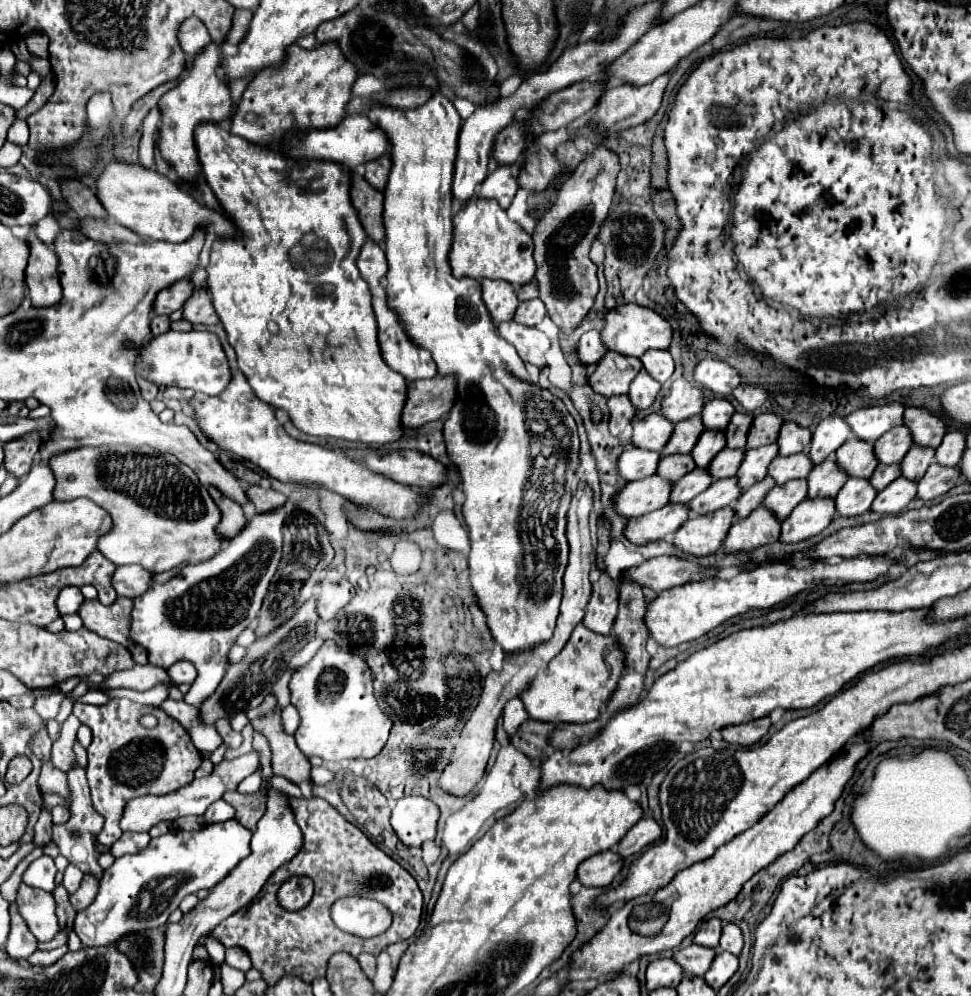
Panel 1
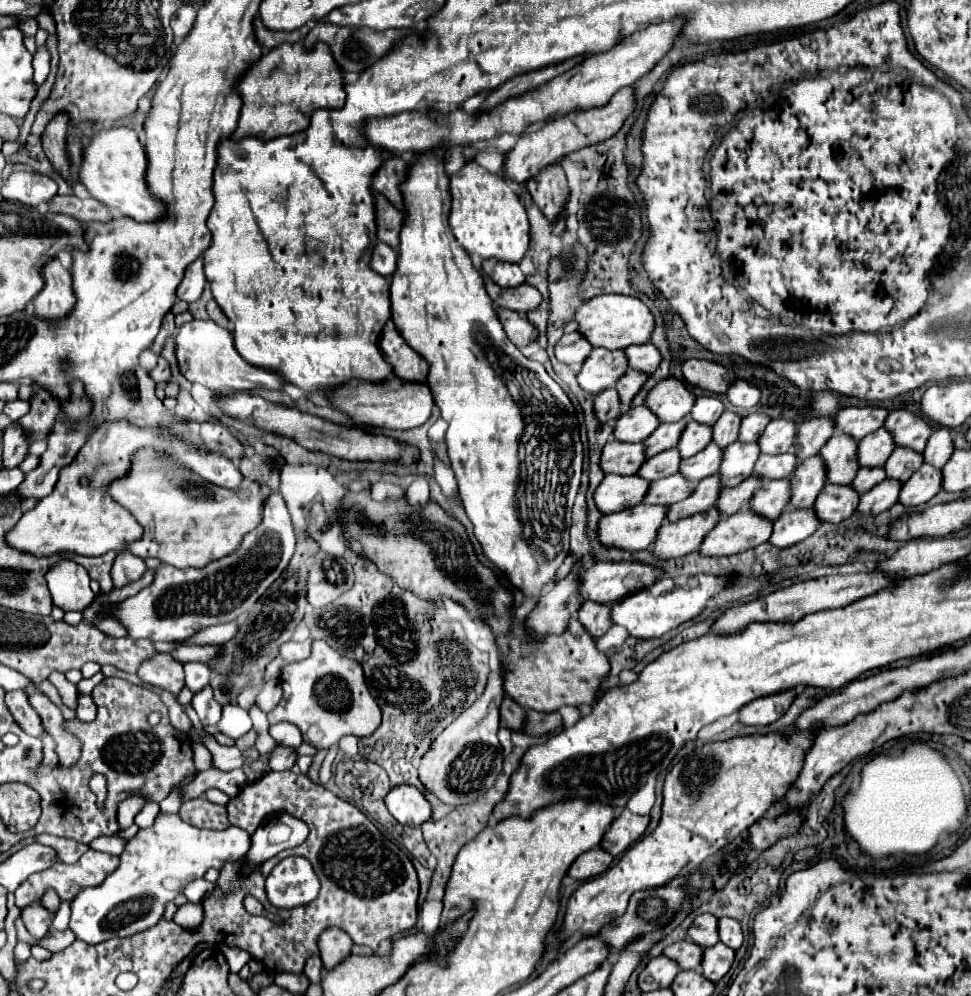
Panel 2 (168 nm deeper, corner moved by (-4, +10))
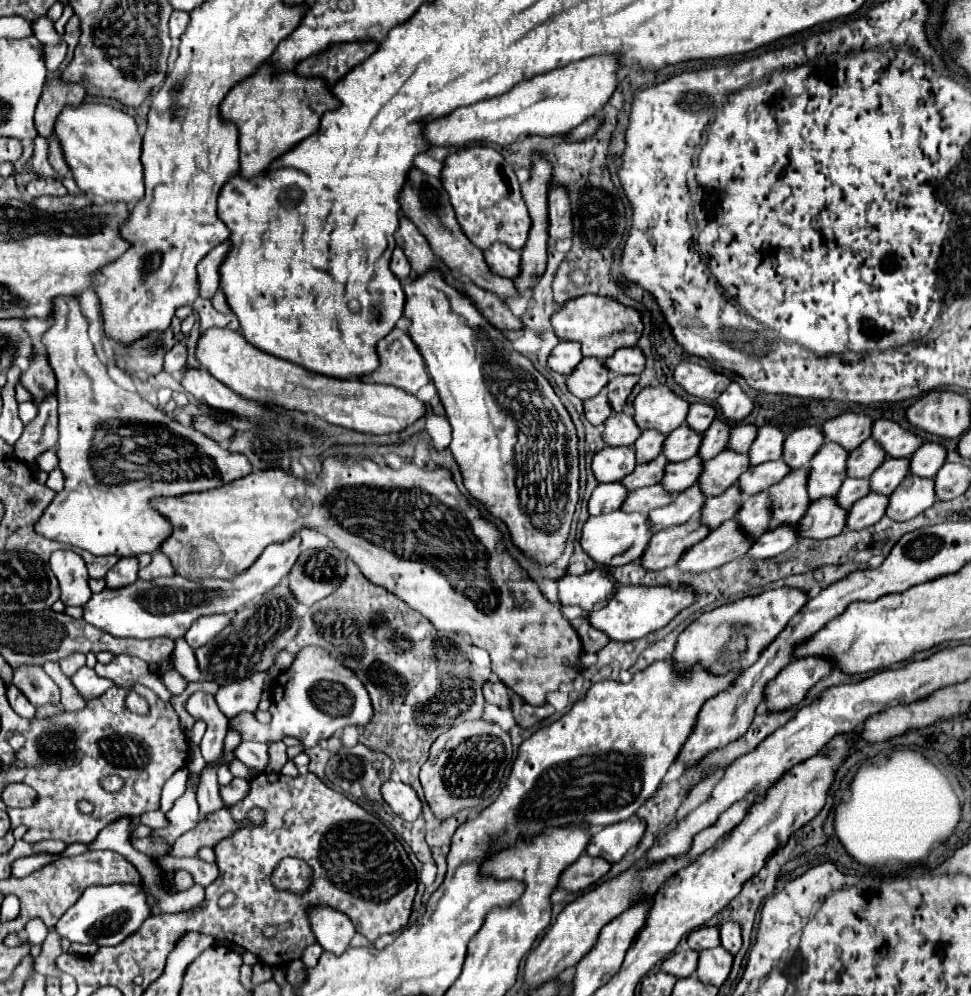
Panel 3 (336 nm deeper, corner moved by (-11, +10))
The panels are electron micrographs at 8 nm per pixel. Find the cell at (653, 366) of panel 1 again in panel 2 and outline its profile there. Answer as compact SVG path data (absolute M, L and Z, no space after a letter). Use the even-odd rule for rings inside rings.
M653 343L629 345L629 349L625 349L625 353L627 353L631 369L645 371L649 375L653 375L661 363L661 351Z

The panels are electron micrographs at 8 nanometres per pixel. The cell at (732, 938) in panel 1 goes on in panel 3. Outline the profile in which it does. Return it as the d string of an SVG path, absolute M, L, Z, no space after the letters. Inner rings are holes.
M728 921L720 925L720 945L732 955L738 953L738 949L742 947L742 929L738 923Z

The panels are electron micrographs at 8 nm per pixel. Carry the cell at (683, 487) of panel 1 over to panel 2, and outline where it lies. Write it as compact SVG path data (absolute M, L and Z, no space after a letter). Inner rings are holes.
M675 473L661 481L653 481L645 495L645 503L669 507L669 505L689 497L689 493L693 493L693 483L685 481L685 477L681 477L681 473Z

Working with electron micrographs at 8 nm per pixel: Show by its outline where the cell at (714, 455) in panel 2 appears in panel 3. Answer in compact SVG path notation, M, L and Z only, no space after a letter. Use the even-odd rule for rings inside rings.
M698 455L688 461L668 463L660 483L664 485L664 489L668 489L668 493L680 493L696 483L696 479L700 475L700 463L702 463L702 459Z

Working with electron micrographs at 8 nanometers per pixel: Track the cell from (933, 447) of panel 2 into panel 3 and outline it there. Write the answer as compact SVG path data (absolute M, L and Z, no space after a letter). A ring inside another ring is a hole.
M924 443L910 457L910 475L934 477L946 459L946 449L938 443Z

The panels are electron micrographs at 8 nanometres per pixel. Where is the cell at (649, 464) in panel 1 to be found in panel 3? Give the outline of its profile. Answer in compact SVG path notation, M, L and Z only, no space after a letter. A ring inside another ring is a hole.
M604 447L592 457L592 473L598 483L614 483L632 473L636 457L632 447Z

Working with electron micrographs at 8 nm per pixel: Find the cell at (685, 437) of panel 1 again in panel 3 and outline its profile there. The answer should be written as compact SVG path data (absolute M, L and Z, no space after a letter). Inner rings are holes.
M650 429L650 431L642 431L640 439L636 439L636 443L634 443L636 463L642 465L642 463L648 463L648 461L652 461L654 457L658 457L660 451L662 451L664 437L666 437L666 435L656 433L654 429Z

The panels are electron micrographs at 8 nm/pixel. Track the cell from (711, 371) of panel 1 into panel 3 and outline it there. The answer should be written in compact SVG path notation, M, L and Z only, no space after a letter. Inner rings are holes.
M688 361L674 369L674 381L688 395L704 401L716 401L716 397L730 385L730 379L724 373Z

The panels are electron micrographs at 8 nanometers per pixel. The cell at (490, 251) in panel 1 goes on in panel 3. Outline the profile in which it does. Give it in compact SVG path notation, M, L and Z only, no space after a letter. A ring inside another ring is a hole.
M484 143L460 147L444 159L440 181L448 191L456 219L472 245L488 249L494 241L502 241L516 251L524 247L530 231L530 215L522 201L512 165L494 147Z

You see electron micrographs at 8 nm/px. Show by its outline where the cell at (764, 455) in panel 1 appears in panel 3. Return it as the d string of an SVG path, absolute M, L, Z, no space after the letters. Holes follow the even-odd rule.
M722 451L710 461L702 461L702 473L698 477L698 485L706 497L714 497L718 493L724 493L730 485L734 485L748 469L748 455Z

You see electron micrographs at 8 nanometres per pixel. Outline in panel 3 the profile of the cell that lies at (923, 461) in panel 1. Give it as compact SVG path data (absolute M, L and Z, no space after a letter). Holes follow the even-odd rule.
M886 457L884 463L868 479L870 491L880 495L890 495L906 475L908 475L908 459Z

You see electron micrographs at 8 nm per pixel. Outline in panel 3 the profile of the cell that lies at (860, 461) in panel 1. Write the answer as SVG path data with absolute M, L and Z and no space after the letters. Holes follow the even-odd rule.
M826 441L810 461L808 473L808 497L816 501L820 497L834 497L846 477L848 453L840 445Z

